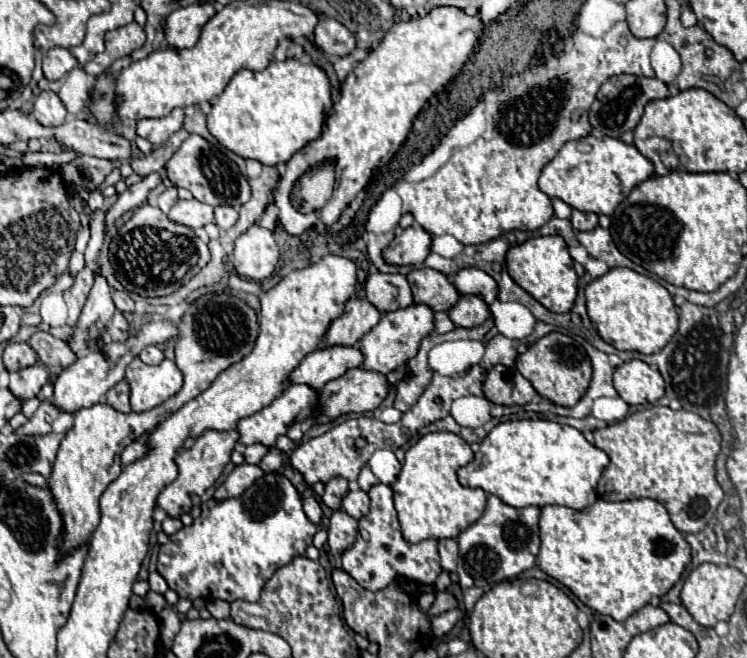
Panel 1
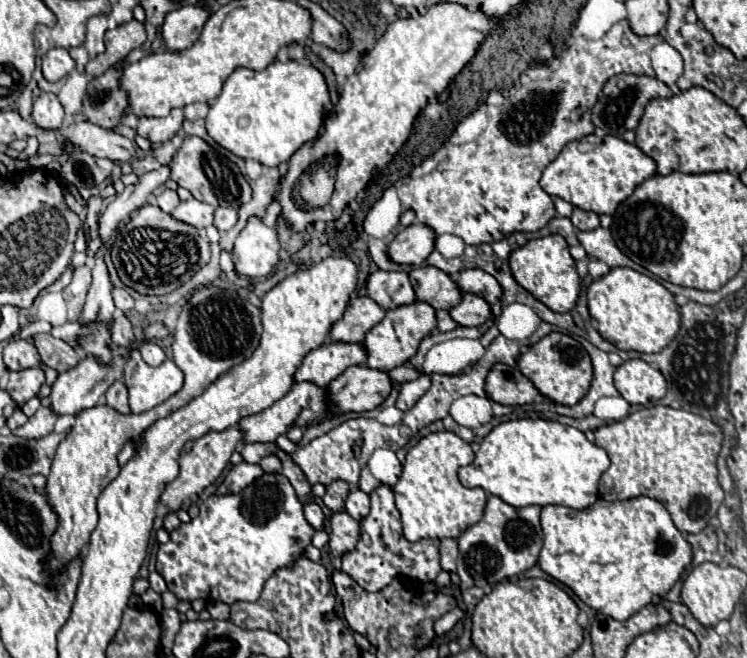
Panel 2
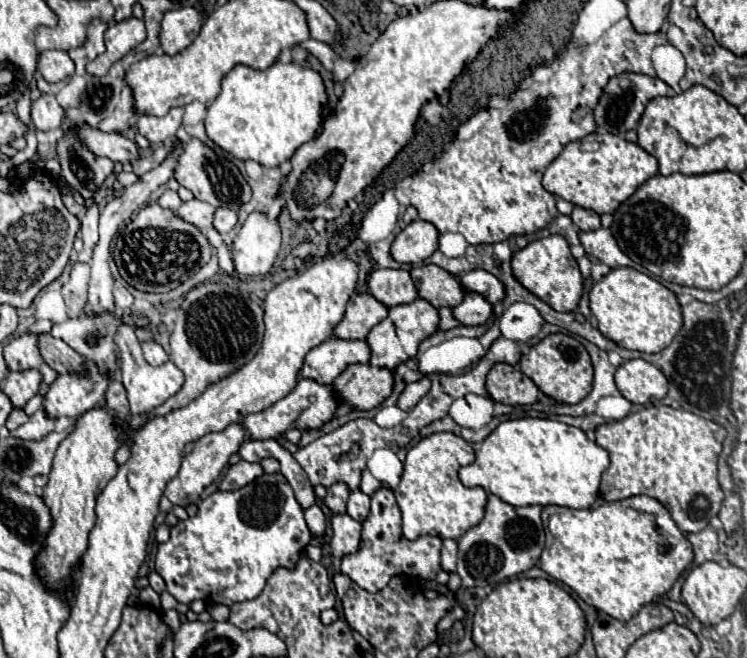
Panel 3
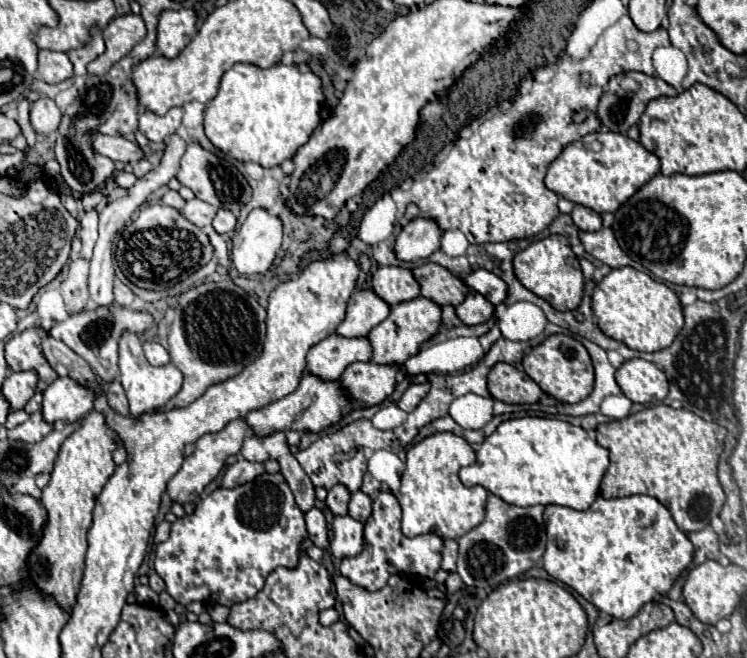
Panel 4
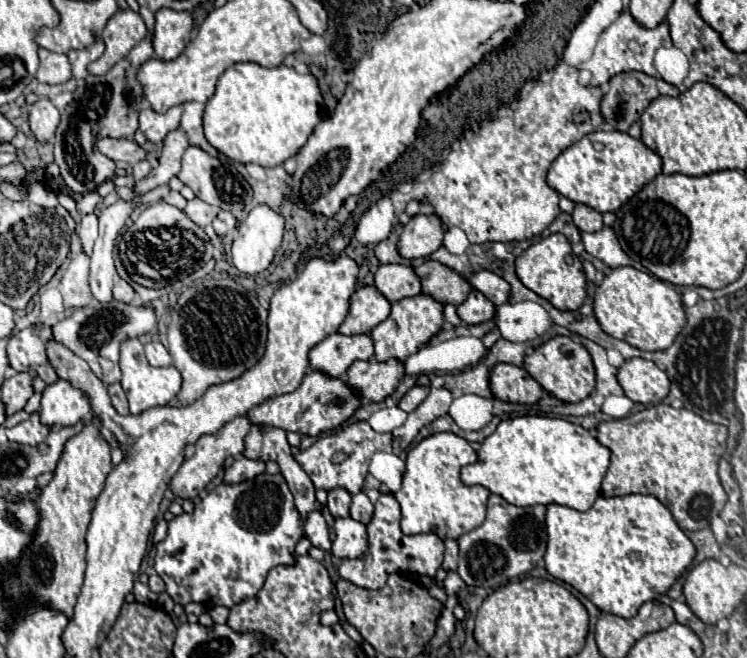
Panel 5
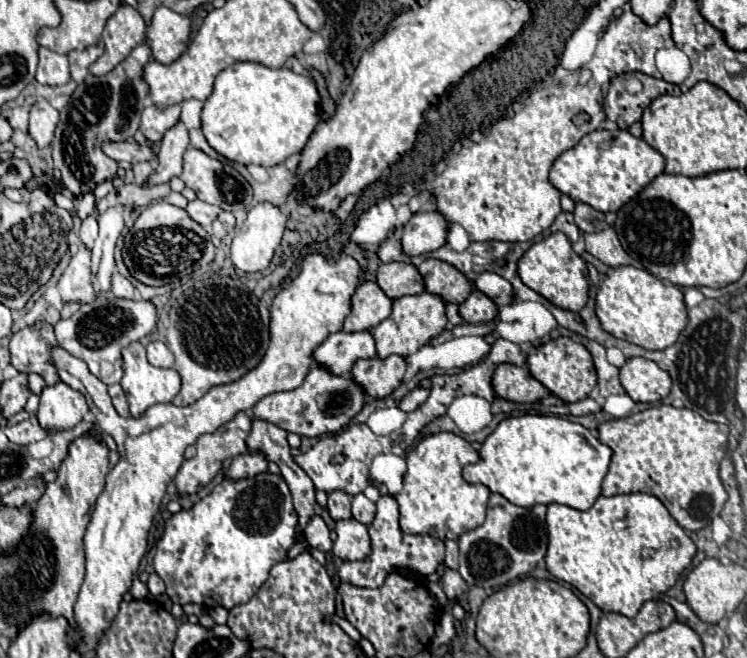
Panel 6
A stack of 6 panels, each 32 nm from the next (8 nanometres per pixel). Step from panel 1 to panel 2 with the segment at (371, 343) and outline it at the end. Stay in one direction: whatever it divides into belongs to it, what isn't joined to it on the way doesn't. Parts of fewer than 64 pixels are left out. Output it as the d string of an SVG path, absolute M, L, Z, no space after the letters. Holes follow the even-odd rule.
M414 302L404 308L396 308L392 312L386 312L382 322L378 322L364 338L362 346L368 354L366 366L380 370L380 372L390 372L392 368L398 368L406 364L418 350L418 344L424 336L428 336L436 328L436 316L434 308L424 302Z

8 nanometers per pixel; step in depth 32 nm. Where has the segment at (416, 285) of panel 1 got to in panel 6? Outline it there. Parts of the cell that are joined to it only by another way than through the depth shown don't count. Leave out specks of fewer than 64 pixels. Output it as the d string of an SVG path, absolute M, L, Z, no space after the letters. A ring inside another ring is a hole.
M428 258L418 266L418 272L424 280L424 290L440 296L444 302L462 304L472 292L472 282L454 266L442 260Z

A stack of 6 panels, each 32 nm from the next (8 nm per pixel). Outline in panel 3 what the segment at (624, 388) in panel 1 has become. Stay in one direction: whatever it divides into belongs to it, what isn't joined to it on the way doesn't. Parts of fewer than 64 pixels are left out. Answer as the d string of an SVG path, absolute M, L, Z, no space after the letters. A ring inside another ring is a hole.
M626 360L616 368L616 386L632 404L656 404L668 392L666 376L646 360Z

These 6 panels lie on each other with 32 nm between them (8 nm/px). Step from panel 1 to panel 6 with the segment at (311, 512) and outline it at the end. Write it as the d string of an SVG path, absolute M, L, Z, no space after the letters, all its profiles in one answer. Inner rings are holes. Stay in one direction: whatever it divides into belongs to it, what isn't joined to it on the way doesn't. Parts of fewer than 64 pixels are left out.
M314 514L314 516L310 518L310 522L306 524L304 536L306 536L306 540L310 542L312 548L318 548L318 550L322 550L322 552L328 552L328 550L332 548L330 530L328 530L328 526L324 524L324 520L322 520L318 514Z

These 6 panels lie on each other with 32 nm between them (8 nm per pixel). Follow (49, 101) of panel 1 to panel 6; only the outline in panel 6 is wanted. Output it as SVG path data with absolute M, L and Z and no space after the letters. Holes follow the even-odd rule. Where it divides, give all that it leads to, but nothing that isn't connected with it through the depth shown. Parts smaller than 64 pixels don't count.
M44 98L36 100L36 104L30 108L30 128L28 128L28 132L40 148L44 148L52 142L56 124L58 124L58 110Z

